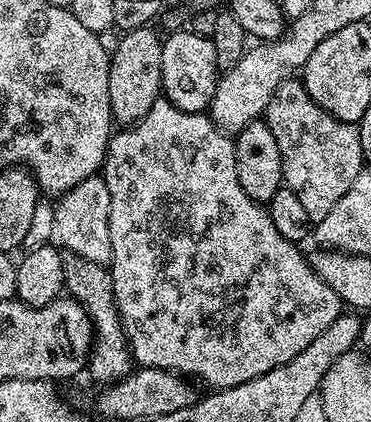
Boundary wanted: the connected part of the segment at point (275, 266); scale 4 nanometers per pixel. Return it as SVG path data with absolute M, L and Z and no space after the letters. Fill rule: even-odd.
M159 99L136 125L122 128L110 136L103 166L107 191L111 195L111 259L107 268L111 275L121 326L125 338L129 340L134 362L143 369L162 369L168 373L180 373L182 377L194 382L202 381L203 384L210 385L208 388L213 391L247 383L295 359L295 355L299 355L313 339L319 339L319 335L323 335L323 331L327 331L327 327L331 327L331 323L335 323L335 319L343 312L343 302L339 295L335 295L335 291L331 291L331 287L327 287L327 283L319 279L310 258L304 257L296 244L289 242L275 229L266 206L253 201L251 195L243 191L243 186L239 183L233 143L234 138L218 129L212 117L205 113L179 111L179 107L175 107L170 101ZM257 217L261 217L261 238L258 241Z

